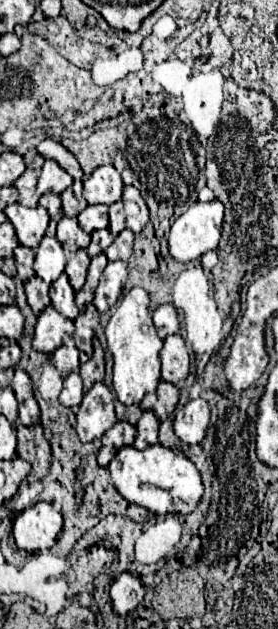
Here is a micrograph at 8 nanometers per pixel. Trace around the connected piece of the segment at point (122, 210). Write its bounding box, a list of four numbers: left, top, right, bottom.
[109,186,149,236]

